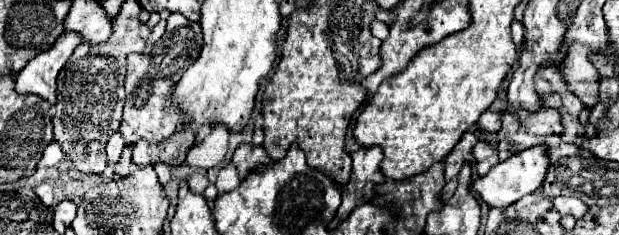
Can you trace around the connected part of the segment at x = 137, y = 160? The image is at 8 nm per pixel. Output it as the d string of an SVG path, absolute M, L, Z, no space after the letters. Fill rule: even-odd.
M184 128L160 144L150 144L146 140L140 140L132 150L132 162L138 168L156 166L156 164L178 166L184 162L188 150L194 144L194 138L196 134L190 128Z

